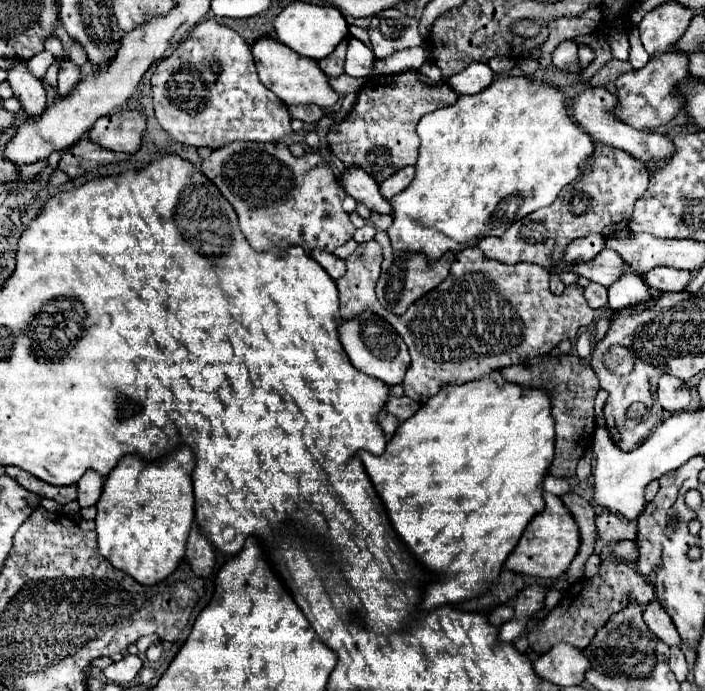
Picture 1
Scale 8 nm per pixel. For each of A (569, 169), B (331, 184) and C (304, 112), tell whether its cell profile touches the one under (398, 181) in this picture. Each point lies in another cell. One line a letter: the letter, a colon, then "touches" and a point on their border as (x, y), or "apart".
A: touches (406, 186)
B: apart
C: apart

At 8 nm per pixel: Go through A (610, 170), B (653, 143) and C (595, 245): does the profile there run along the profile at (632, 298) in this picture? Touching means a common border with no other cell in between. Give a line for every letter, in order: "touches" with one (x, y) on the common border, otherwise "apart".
A: touches (620, 274)
B: apart
C: apart

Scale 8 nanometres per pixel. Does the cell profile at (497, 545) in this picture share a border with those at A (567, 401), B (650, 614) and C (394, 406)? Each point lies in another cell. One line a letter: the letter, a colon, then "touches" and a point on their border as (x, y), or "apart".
A: touches (550, 407)
B: apart
C: touches (413, 415)

